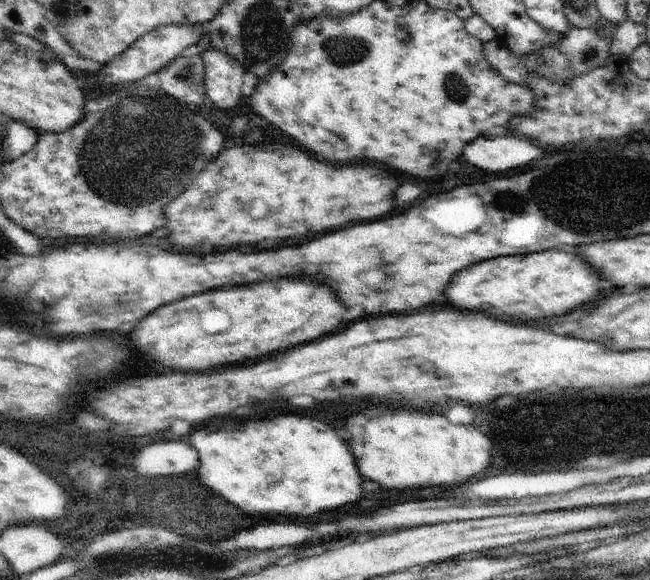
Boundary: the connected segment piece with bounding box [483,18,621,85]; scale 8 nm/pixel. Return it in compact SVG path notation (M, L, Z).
M602 18L600 26L598 28L578 28L578 26L570 25L567 32L567 37L552 46L552 48L542 48L540 52L536 54L528 54L528 56L516 56L514 52L510 52L508 48L500 47L498 39L492 39L487 43L483 43L484 54L490 62L490 66L506 80L506 82L512 82L512 84L524 84L528 76L538 76L538 78L550 78L552 82L570 82L572 78L576 76L582 76L582 74L588 74L600 66L604 66L604 62L608 60L610 56L610 42L612 42L612 34L618 30L621 24L616 22L610 22L606 18Z

